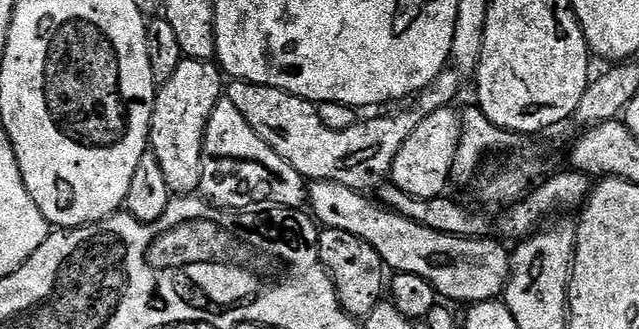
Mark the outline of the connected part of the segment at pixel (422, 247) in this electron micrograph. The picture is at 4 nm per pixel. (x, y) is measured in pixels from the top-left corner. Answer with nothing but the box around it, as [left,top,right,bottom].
[307,181,511,302]

